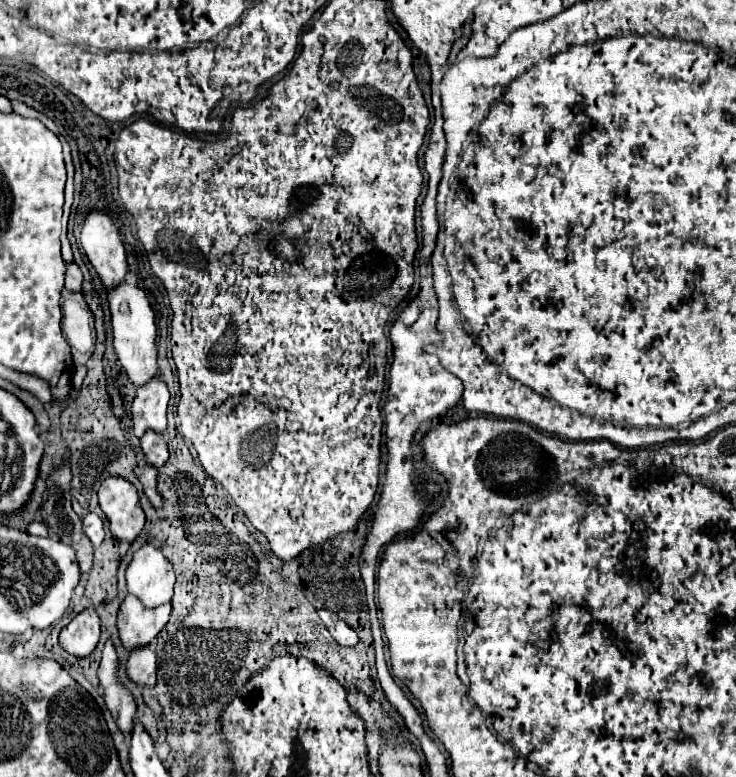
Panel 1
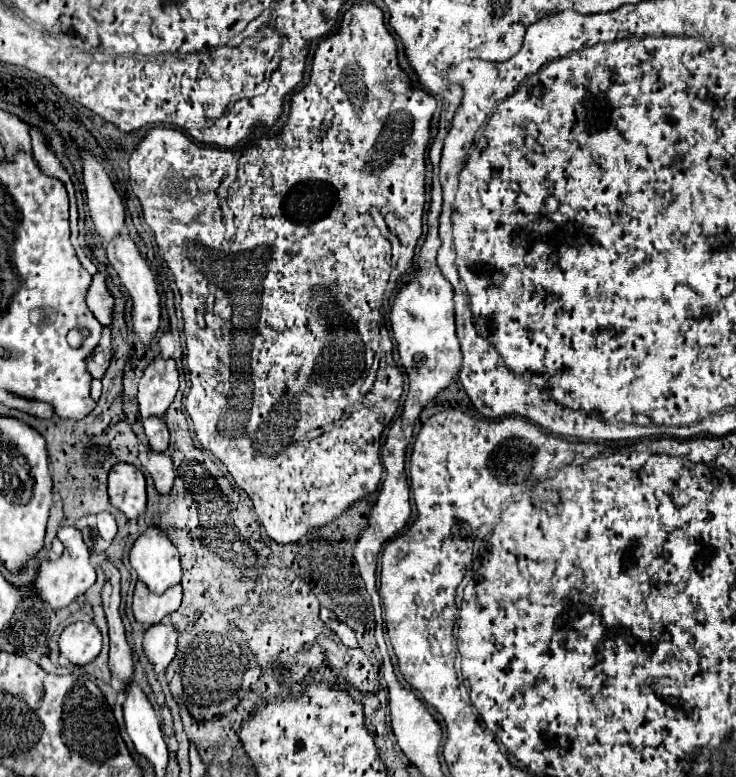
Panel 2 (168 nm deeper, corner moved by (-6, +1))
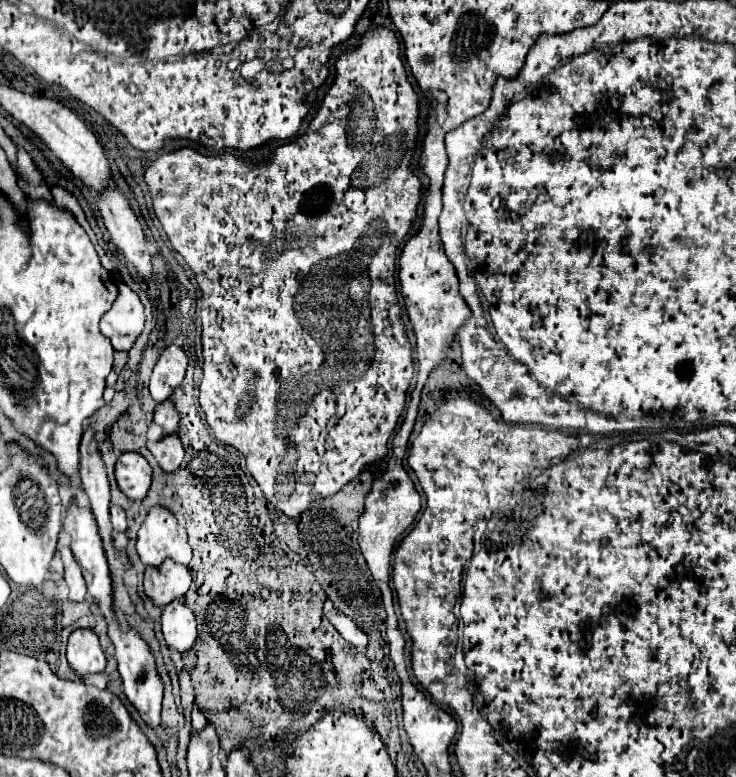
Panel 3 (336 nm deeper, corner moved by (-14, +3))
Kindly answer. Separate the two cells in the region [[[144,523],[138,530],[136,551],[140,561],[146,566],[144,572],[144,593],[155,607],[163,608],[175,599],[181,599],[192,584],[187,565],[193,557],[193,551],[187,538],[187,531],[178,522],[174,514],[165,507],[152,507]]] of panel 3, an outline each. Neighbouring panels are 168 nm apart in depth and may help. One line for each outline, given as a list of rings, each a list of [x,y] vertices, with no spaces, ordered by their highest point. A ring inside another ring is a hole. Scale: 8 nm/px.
[[[152,507],[138,530],[136,551],[146,567],[157,567],[167,560],[187,566],[193,551],[187,531],[165,507]]]
[[[167,560],[157,567],[146,567],[144,593],[155,607],[163,608],[175,599],[181,599],[192,584],[187,566]]]

